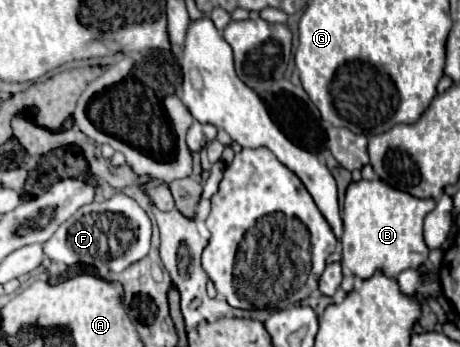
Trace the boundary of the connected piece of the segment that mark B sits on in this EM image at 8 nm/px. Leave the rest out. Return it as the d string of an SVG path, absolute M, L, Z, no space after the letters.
M380 178L352 182L342 210L342 264L358 278L370 278L376 270L382 270L386 276L398 276L406 268L418 268L428 260L430 250L422 238L422 224L434 206L432 198L416 198Z

